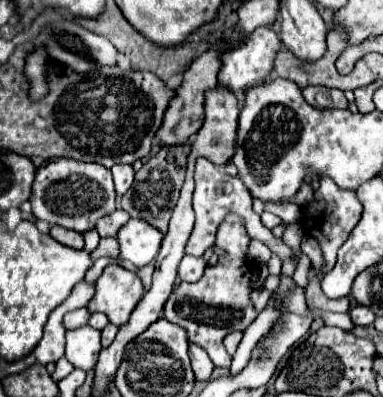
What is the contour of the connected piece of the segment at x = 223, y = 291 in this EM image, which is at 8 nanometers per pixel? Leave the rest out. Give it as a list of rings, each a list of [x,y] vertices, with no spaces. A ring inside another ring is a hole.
[[[228,213],[224,217],[224,221],[218,227],[216,241],[224,241],[226,255],[220,257],[214,267],[206,267],[200,281],[180,283],[164,305],[164,317],[184,327],[188,331],[188,339],[204,347],[214,365],[230,367],[230,355],[226,353],[222,339],[230,331],[244,331],[258,317],[258,313],[254,311],[252,299],[250,299],[250,293],[252,293],[250,283],[252,283],[252,273],[254,273],[252,269],[256,265],[248,257],[250,235],[246,233],[244,219],[240,215]]]

